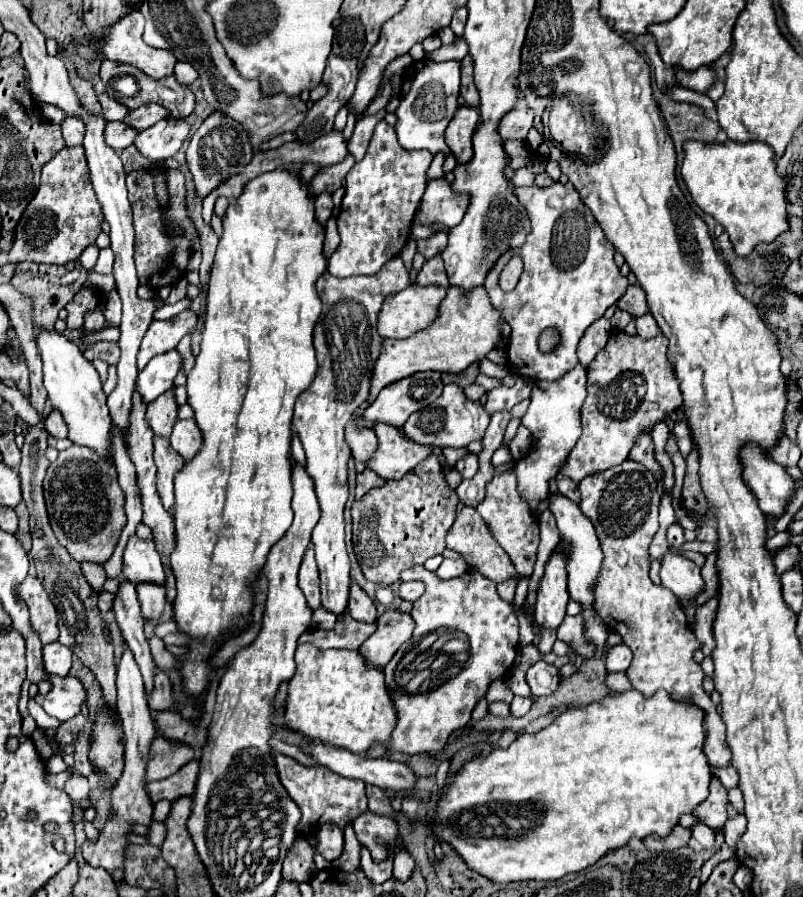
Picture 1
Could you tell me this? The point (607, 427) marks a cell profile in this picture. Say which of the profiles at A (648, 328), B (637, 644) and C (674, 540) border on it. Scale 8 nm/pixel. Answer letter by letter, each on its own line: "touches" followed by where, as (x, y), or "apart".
A: touches (647, 338)
B: touches (602, 470)
C: apart

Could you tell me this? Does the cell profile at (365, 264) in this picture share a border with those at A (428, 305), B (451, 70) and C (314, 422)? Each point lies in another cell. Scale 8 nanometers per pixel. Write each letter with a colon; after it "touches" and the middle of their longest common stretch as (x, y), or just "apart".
A: apart
B: touches (406, 149)
C: touches (361, 274)

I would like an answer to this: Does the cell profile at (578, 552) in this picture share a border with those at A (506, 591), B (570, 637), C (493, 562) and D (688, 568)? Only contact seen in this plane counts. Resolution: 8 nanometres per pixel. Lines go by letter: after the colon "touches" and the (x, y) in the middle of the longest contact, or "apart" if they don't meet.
A: apart
B: touches (585, 633)
C: apart
D: apart

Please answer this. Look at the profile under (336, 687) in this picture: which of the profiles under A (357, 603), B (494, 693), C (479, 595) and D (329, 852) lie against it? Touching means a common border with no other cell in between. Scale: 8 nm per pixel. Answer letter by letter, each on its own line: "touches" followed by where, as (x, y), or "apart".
A: apart
B: apart
C: touches (392, 705)
D: apart

